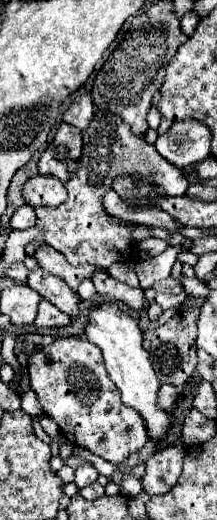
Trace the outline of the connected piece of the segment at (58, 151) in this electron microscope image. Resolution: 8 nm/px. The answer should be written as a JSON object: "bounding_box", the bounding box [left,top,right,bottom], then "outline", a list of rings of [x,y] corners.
{"bounding_box":[39,124,81,184],"outline":[[[61,124],[53,142],[39,158],[39,172],[59,178],[63,184],[71,180],[73,172],[79,168],[81,158],[81,132],[69,124]]]}

